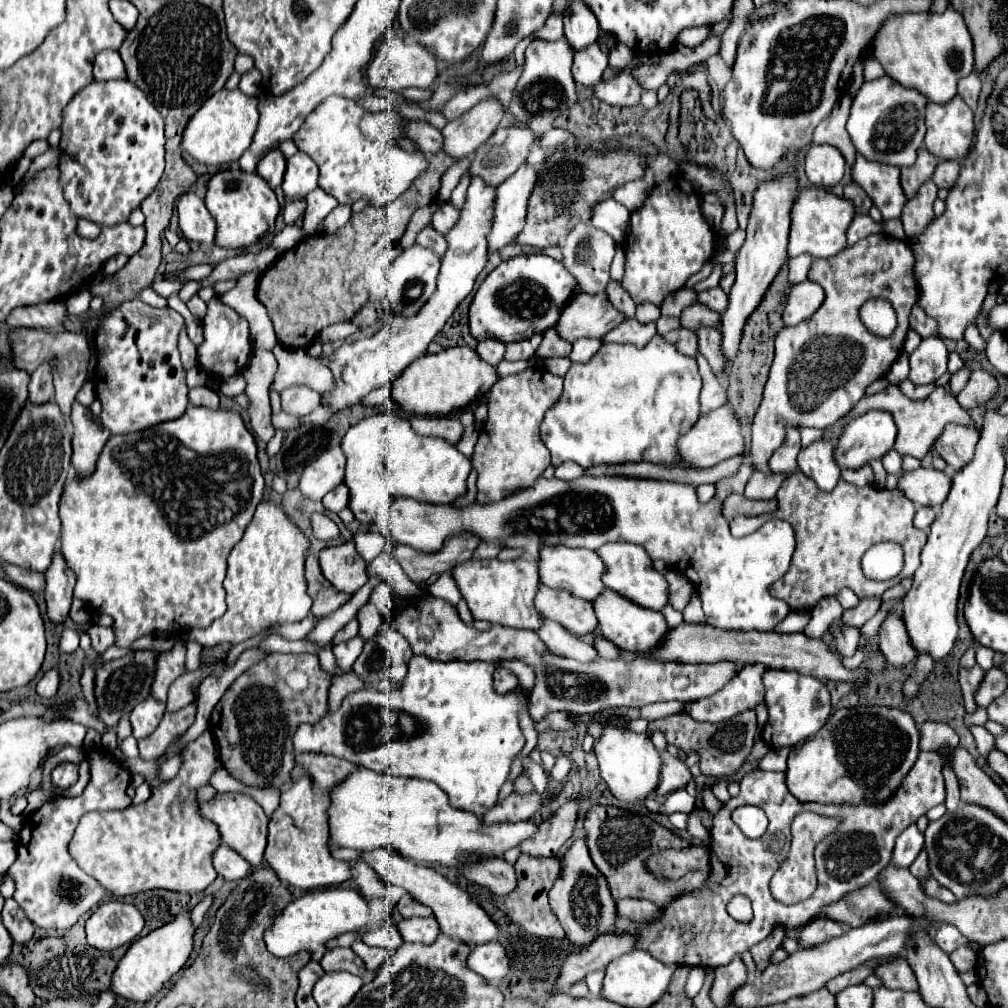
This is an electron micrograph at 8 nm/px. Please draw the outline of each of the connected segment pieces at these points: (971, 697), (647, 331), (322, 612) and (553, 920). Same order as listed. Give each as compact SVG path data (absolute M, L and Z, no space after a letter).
M975 665L973 669L959 669L959 685L963 691L967 713L973 713L977 709L975 691L977 691L979 683L983 681L983 677L985 677L985 671L979 665Z
M627 319L609 333L603 335L603 343L633 343L639 349L651 341L651 337L657 333L655 323L641 325L637 319Z
M307 555L305 577L307 577L307 583L309 583L309 595L313 599L311 613L317 619L331 615L335 609L339 609L343 603L349 601L349 595L333 589L333 585L321 575L319 559L315 555Z
M521 857L517 863L515 863L515 871L517 871L517 889L515 893L509 893L507 897L493 897L495 905L499 909L503 909L515 923L523 925L529 933L537 935L537 937L555 937L555 939L563 939L565 937L565 931L557 919L557 915L551 911L549 907L549 901L547 901L547 893L549 889L553 887L557 875L559 875L559 859L555 857Z

